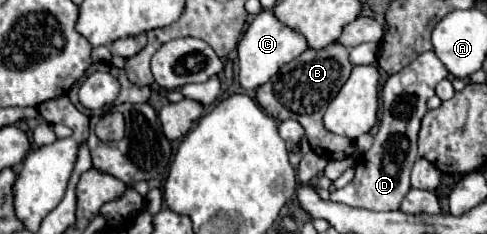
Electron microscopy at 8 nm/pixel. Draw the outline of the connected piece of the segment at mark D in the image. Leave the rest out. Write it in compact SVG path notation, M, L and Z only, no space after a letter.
M433 51L421 53L411 65L391 75L383 87L383 115L375 133L373 147L363 153L365 167L357 167L355 179L331 193L331 201L341 201L351 207L365 207L371 211L395 211L409 193L411 167L417 161L417 133L421 119L427 113L427 99L435 95L435 85L449 75L445 65Z

